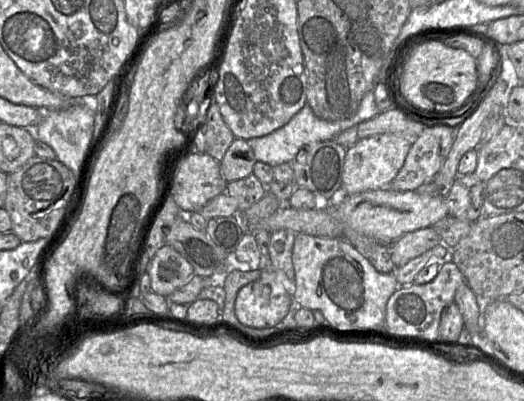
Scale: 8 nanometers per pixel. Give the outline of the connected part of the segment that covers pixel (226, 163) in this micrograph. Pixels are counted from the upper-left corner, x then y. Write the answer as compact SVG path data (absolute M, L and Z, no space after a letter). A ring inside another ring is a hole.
M235 138L220 162L221 171L229 183L252 174L256 161L254 152L247 140Z

